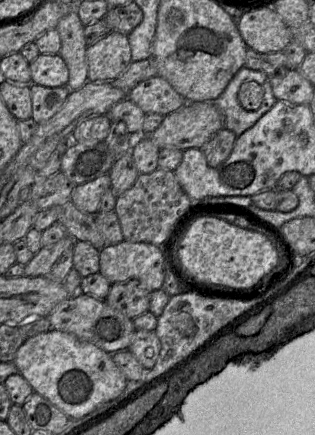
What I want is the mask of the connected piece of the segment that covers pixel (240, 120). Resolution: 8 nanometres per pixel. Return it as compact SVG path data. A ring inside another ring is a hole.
M244 66L233 76L214 103L223 116L224 128L231 130L238 137L253 127L273 107L276 101L269 77L262 70L251 70ZM246 81L256 81L263 86L263 101L256 111L244 109L238 100L239 88Z

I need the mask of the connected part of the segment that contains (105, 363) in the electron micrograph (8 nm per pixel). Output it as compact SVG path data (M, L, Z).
M49 330L26 339L18 348L13 363L33 391L50 401L69 419L79 419L119 399L127 383L112 360L112 354L59 330Z

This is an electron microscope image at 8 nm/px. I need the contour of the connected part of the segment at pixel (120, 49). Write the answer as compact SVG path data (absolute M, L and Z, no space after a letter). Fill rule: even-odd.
M110 32L87 47L86 60L89 82L112 82L132 62L128 36Z

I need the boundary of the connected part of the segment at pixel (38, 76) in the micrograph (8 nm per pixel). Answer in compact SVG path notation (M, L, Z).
M39 54L29 63L31 83L44 87L67 86L69 71L58 54Z

